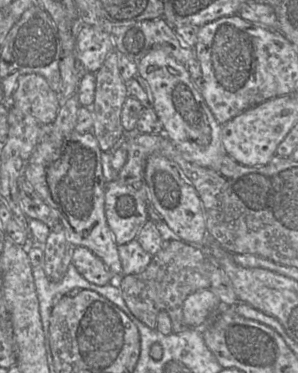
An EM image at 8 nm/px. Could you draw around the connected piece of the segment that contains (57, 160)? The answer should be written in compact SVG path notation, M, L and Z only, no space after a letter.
M45 127L45 137L33 151L24 179L50 207L58 211L67 240L74 246L89 249L103 261L113 276L119 276L122 275L122 268L118 245L105 216L105 192L108 181L103 176L102 153L97 139L91 133L72 130L61 137L49 137Z

